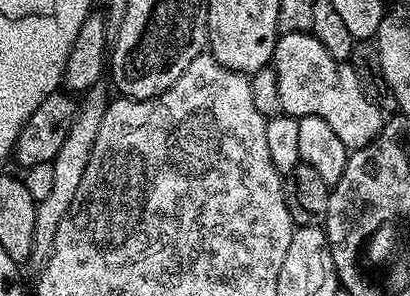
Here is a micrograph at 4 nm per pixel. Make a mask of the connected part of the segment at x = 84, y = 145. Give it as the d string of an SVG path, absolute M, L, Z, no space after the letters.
M96 82L89 91L83 92L78 103L74 125L70 125L70 133L66 133L66 141L62 141L62 149L58 149L58 153L52 158L54 186L50 188L50 194L41 203L36 204L34 213L34 245L30 260L31 266L34 265L33 268L43 267L44 262L50 257L54 247L54 236L58 233L58 225L62 225L62 217L70 209L70 205L74 205L74 193L78 193L82 173L86 173L90 153L98 137L98 129L102 129L102 117L106 117L106 109L110 102L109 88L107 86L104 88L103 85L103 82Z

